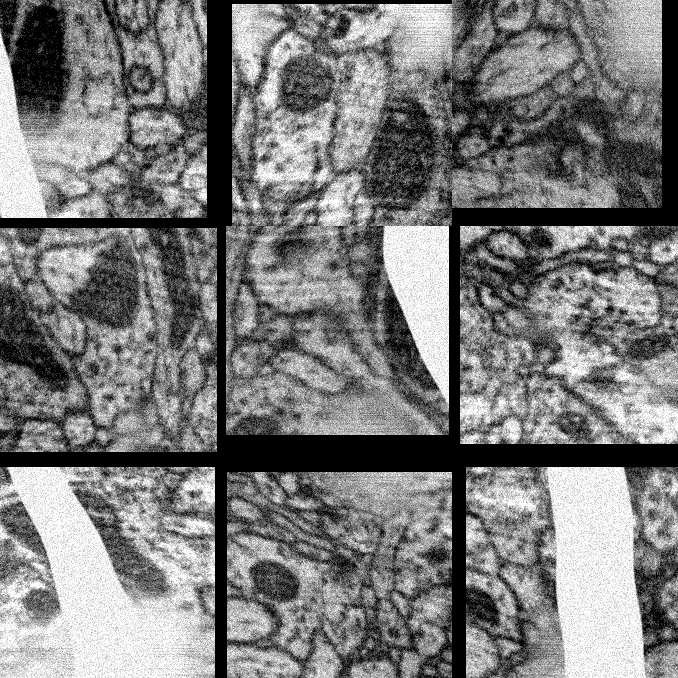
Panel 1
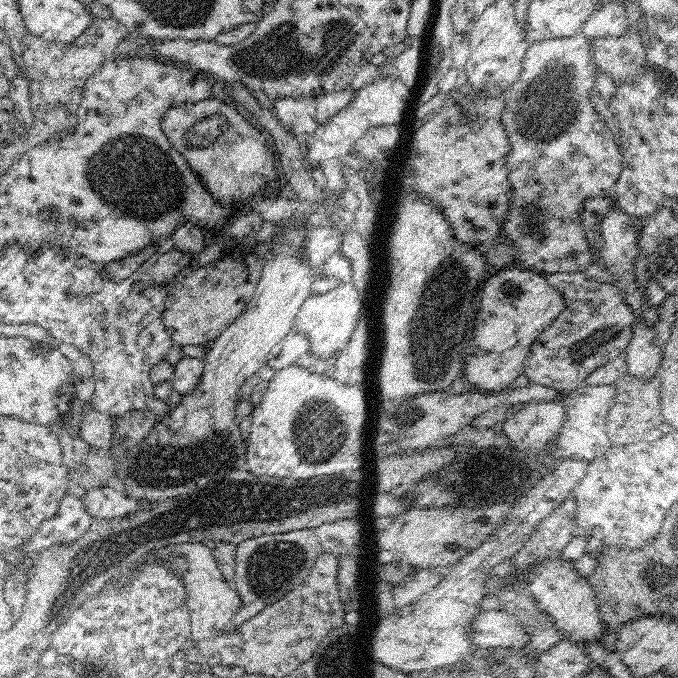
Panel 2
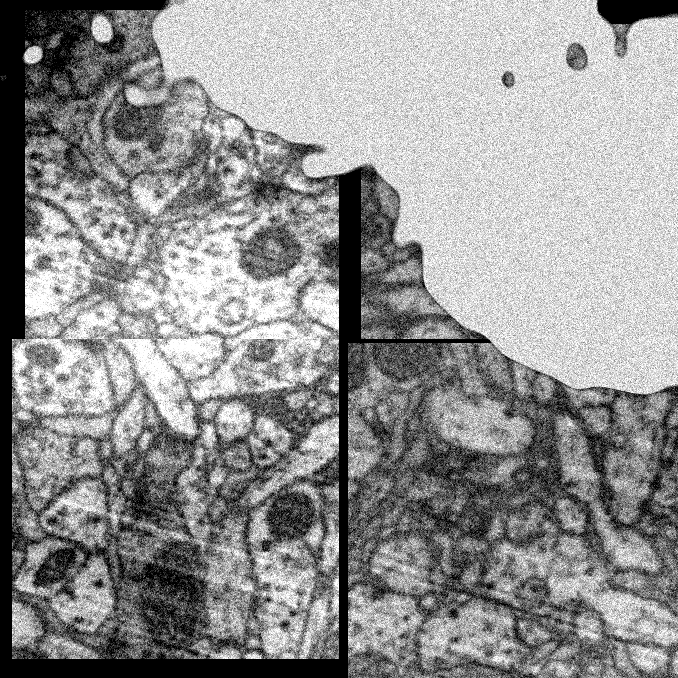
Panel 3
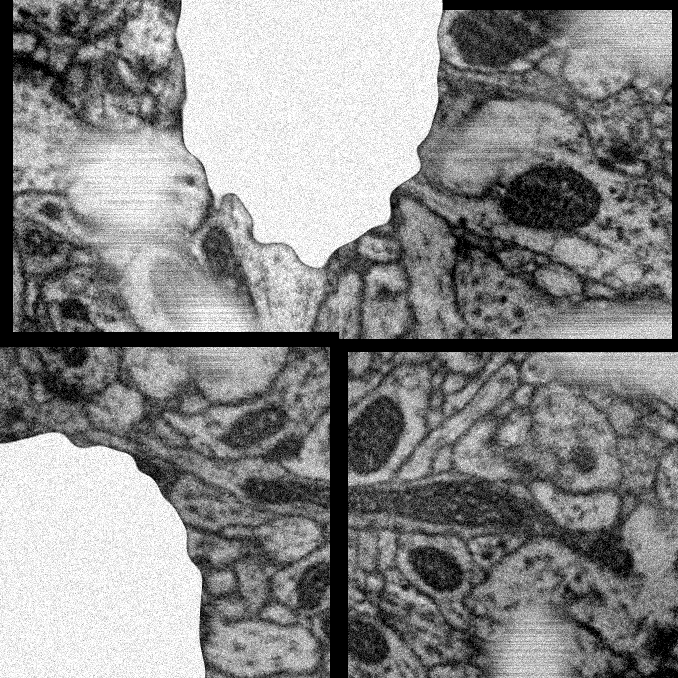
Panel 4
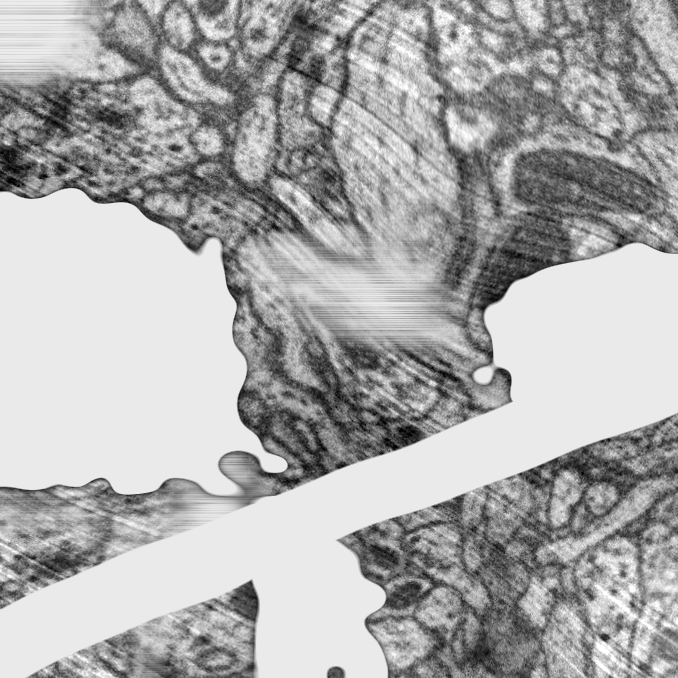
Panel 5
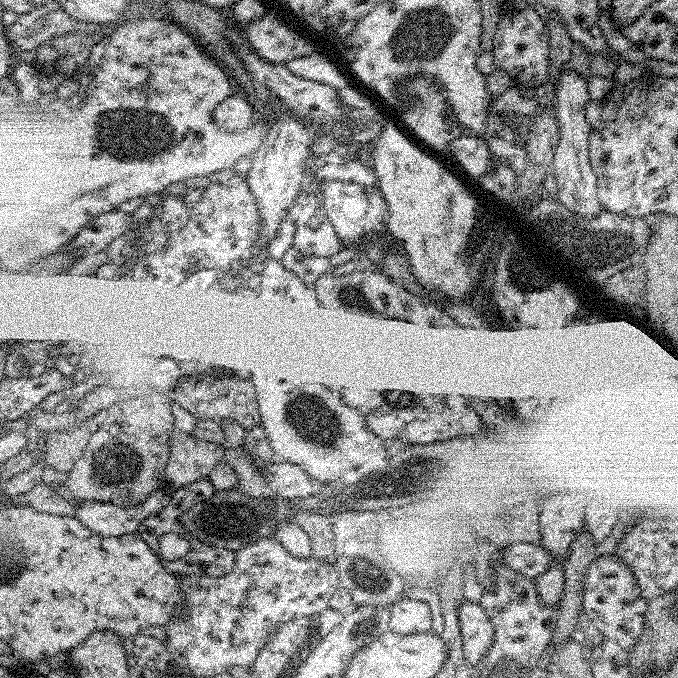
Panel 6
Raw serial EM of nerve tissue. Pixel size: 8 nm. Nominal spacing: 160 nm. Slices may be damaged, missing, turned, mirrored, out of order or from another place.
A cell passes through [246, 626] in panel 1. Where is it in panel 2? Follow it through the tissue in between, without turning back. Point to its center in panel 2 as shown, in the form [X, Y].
[422, 638]

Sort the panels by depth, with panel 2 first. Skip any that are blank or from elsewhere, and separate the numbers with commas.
2, 4, 6, 5, 3, 1

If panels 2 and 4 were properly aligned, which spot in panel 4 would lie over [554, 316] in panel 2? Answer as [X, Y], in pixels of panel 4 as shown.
[130, 303]

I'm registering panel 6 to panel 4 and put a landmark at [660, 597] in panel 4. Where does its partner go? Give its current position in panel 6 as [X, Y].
[21, 584]

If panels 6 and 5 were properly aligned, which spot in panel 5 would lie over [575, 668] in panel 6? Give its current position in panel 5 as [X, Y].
[574, 658]

